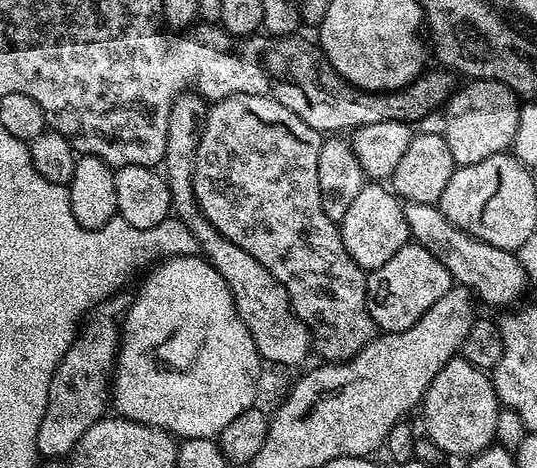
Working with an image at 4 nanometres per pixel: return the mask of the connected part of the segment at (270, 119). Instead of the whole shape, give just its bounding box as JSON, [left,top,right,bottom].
[192,93,376,363]

